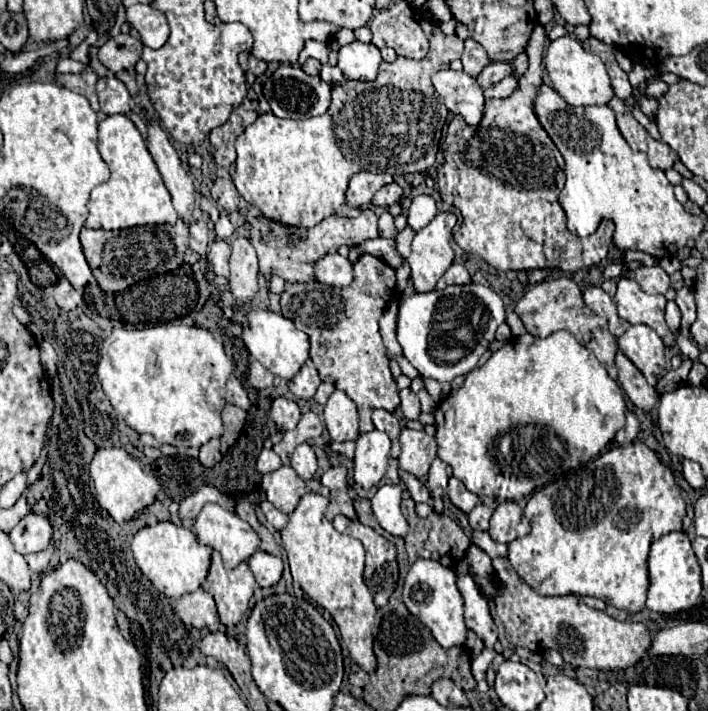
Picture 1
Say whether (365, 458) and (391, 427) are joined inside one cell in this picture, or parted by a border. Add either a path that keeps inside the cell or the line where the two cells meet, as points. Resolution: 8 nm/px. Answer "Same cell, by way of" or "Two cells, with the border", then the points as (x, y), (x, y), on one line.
Two cells, with the border (375, 428), (378, 431), (381, 431), (382, 433), (386, 433), (386, 435), (388, 435), (388, 437), (391, 439), (391, 451), (389, 454), (390, 457)

